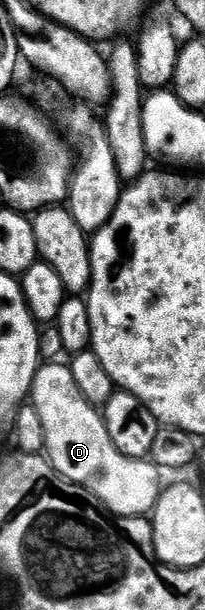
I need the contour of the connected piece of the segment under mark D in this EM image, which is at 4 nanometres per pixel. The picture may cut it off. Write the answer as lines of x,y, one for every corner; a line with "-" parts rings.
40,365
29,398
34,410
41,416
41,424
45,432
46,457
53,464
53,468
61,472
61,476
93,492
119,518
142,518
154,511
165,489
164,475
154,462
133,459
117,450
117,445
109,436
109,428
103,420
102,413
83,398
81,388
77,386
77,380
73,380
70,365

